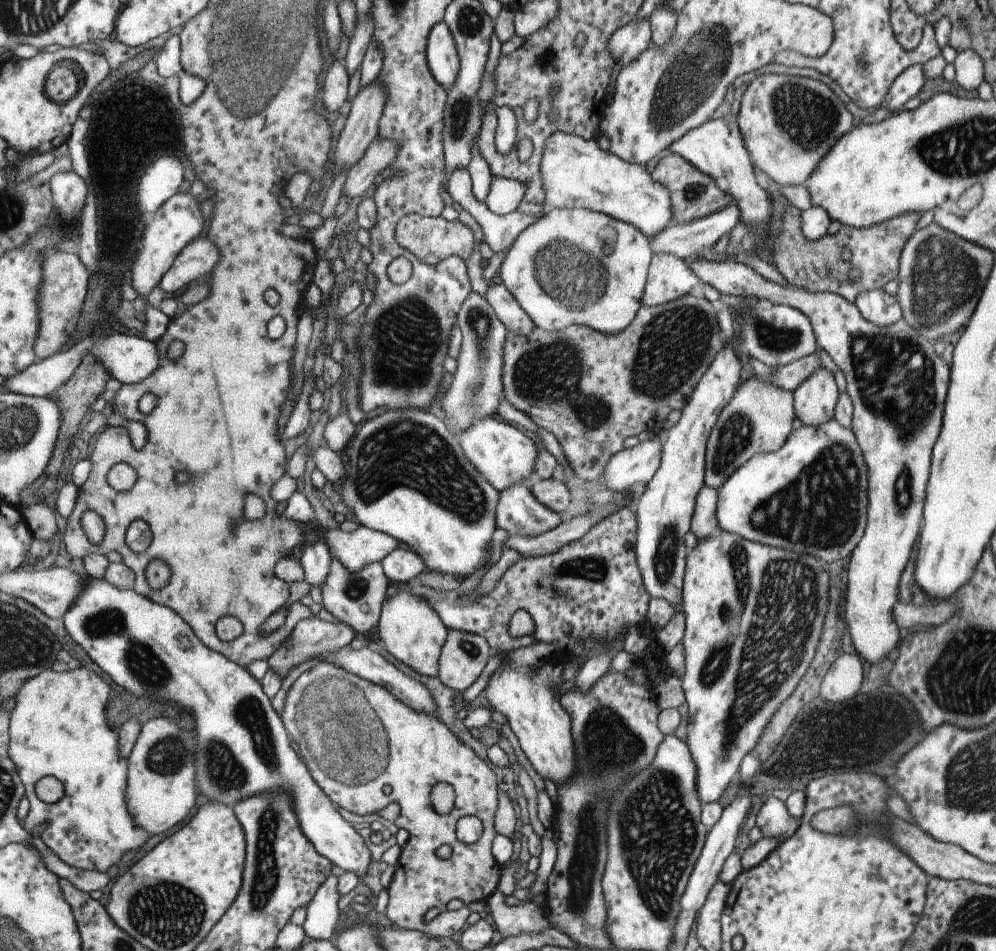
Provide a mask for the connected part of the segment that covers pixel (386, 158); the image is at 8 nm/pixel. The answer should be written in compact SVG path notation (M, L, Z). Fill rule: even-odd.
M375 137L361 155L361 158L350 166L341 195L355 198L364 196L375 175L392 164L397 156L398 144L394 140Z

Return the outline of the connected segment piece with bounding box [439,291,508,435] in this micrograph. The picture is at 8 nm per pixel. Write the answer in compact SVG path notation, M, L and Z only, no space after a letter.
M473 291L461 303L455 324L460 330L460 347L455 358L455 372L452 374L447 392L439 399L446 416L445 420L453 420L458 435L466 431L476 419L496 415L497 407L504 396L501 378L502 344L508 331L503 323L499 322L487 301Z

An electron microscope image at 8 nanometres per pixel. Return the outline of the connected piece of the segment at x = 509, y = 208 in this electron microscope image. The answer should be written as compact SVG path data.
M492 176L485 206L497 215L507 215L518 207L524 197L525 185L513 179Z

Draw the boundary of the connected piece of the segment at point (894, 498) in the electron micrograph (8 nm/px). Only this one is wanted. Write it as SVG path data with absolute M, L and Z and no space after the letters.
M690 259L683 260L685 264L696 274L699 282L712 286L720 295L721 294L733 294L733 296L753 297L756 299L765 299L775 303L776 305L787 305L793 308L799 309L808 319L814 332L814 339L816 346L819 349L825 350L831 357L831 360L835 363L835 366L841 370L845 378L846 395L850 398L852 404L852 419L850 422L851 432L854 434L858 447L860 448L865 466L866 466L866 480L867 480L867 506L866 506L866 523L863 534L859 539L859 542L855 545L855 548L851 550L849 555L849 563L847 567L847 582L846 589L844 591L844 621L848 626L847 632L850 634L850 639L855 649L855 652L859 658L863 658L865 662L869 664L879 664L883 660L889 660L893 657L893 652L896 650L896 646L900 640L898 633L898 626L895 620L892 619L891 610L893 605L897 602L897 591L900 574L903 568L905 568L908 561L909 553L913 543L917 540L919 529L922 525L922 506L923 499L926 493L927 484L927 472L929 472L929 464L932 453L932 446L935 444L935 438L939 434L939 426L941 426L941 412L943 412L943 398L945 398L945 390L947 390L949 382L949 366L936 356L933 351L933 342L928 338L925 338L923 334L919 334L916 330L913 330L902 318L893 324L878 327L870 322L867 322L853 303L849 303L841 297L841 295L830 292L818 292L810 293L806 290L793 287L793 286L779 286L777 283L763 279L758 273L755 273L749 265L737 263L734 259L725 259L724 261L712 261L711 259Z

